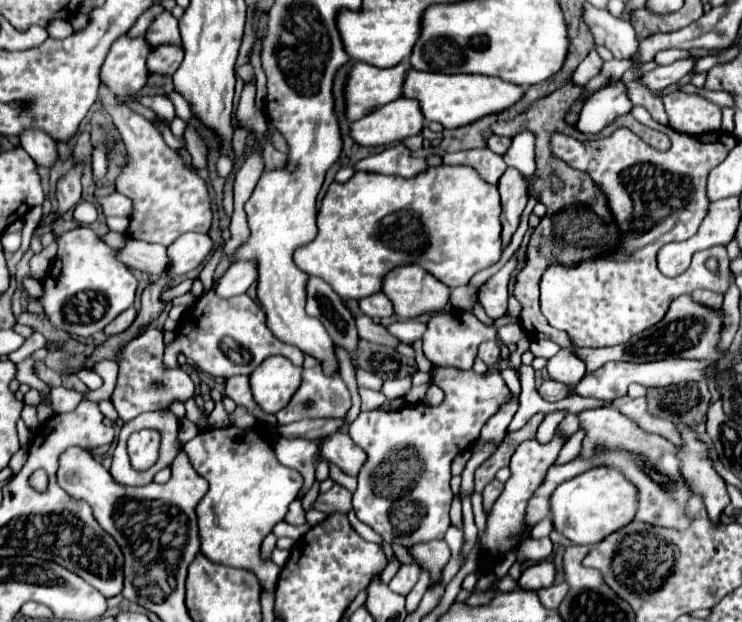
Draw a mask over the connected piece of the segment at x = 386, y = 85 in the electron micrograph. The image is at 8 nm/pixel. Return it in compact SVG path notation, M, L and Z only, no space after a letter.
M356 62L350 68L344 86L346 118L354 122L368 112L400 98L400 88L408 68L408 62L400 62L398 66L384 70L364 62Z

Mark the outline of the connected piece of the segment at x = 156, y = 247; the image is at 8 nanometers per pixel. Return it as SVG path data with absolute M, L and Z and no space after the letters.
M132 238L124 240L124 246L116 250L116 258L128 266L142 270L150 276L160 276L168 266L166 248L160 244L148 244L148 242L136 242Z

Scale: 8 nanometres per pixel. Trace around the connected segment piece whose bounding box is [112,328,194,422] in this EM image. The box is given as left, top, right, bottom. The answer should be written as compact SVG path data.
M146 328L140 338L132 340L124 350L122 350L122 360L120 360L120 372L118 372L118 384L112 396L112 404L118 410L118 416L128 422L136 418L142 412L150 410L162 410L168 408L172 400L186 400L192 398L194 394L194 382L184 370L164 370L162 366L162 354L164 354L164 342L162 342L162 332L156 328Z

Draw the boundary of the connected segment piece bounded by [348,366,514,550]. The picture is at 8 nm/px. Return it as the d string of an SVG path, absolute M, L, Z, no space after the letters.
M434 366L432 368L434 384L440 386L446 394L444 402L440 406L426 406L426 404L406 404L400 410L384 412L360 412L360 416L350 424L350 438L368 454L368 460L364 468L358 474L358 488L352 496L352 506L364 524L372 526L388 544L394 540L400 540L400 544L410 550L416 544L430 542L430 540L442 540L448 526L450 526L450 502L452 502L452 490L450 490L450 464L454 456L462 450L468 450L474 440L478 438L482 426L488 422L496 410L504 402L512 402L514 394L504 386L504 380L500 378L500 372L490 368L484 374L476 374L474 370L456 370L454 366Z

